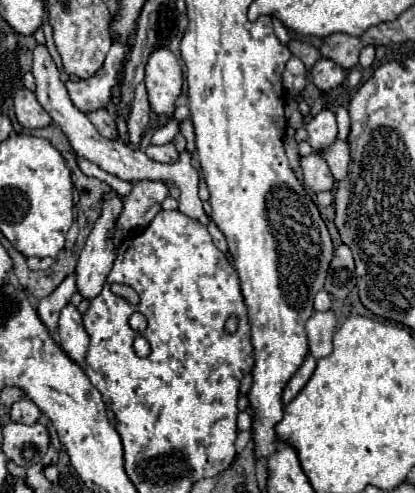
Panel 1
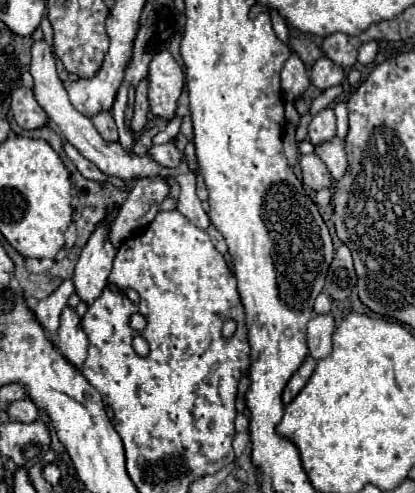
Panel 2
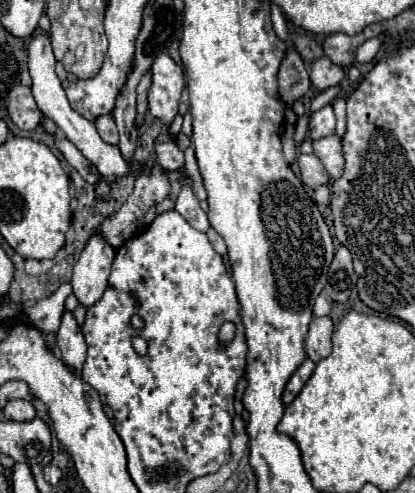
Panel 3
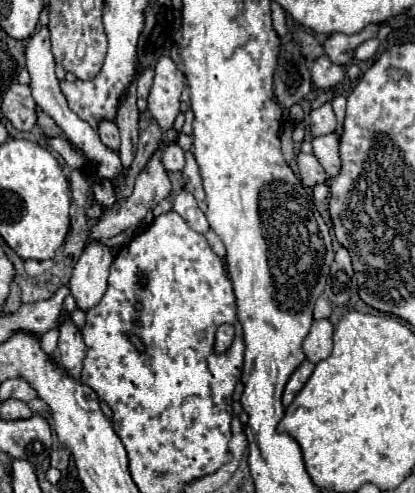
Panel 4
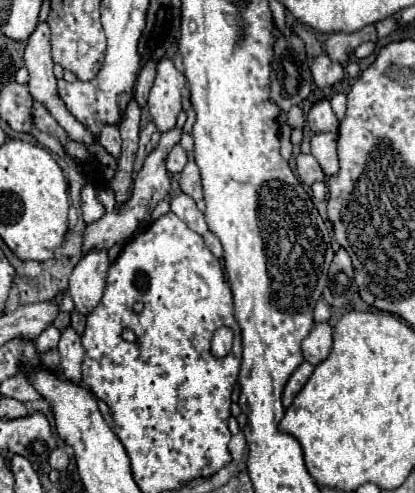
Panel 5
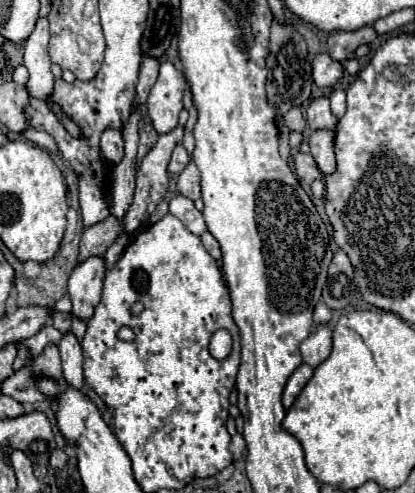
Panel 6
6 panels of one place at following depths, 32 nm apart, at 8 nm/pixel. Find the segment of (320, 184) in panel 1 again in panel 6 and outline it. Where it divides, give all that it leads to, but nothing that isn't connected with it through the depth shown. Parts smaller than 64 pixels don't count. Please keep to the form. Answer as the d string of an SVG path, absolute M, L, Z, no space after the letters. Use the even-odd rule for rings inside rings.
M298 152L298 154L294 154L294 162L296 162L296 174L298 174L298 178L302 182L312 184L314 180L324 178L324 174L318 170L318 164L316 164L316 160L314 160L312 154Z

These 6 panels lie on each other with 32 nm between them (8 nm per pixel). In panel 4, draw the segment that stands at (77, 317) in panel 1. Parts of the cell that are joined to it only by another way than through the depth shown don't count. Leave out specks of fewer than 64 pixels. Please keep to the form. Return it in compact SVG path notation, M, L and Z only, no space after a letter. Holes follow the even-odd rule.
M66 318L60 324L58 350L60 350L60 364L68 370L70 376L80 378L82 362L84 362L84 356L86 356L86 344L82 340L80 330L74 326L72 318Z

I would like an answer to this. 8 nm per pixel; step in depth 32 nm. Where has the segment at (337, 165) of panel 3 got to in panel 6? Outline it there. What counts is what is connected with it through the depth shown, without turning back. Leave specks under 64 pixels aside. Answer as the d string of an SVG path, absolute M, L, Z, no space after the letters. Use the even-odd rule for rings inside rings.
M316 130L310 136L310 154L318 162L322 174L332 174L336 170L336 154L334 154L334 138L336 134L330 130Z

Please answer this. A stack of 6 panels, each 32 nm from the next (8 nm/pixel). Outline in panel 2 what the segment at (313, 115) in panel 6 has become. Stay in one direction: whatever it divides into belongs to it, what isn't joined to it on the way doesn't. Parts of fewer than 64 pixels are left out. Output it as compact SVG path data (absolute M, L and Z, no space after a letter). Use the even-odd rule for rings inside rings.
M324 108L308 124L308 138L314 146L318 146L322 142L332 140L334 136L336 136L336 116L332 108Z

